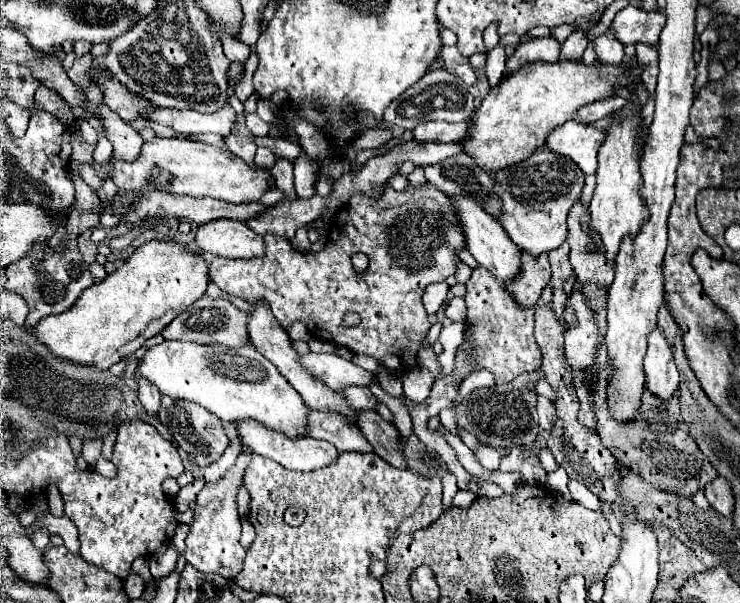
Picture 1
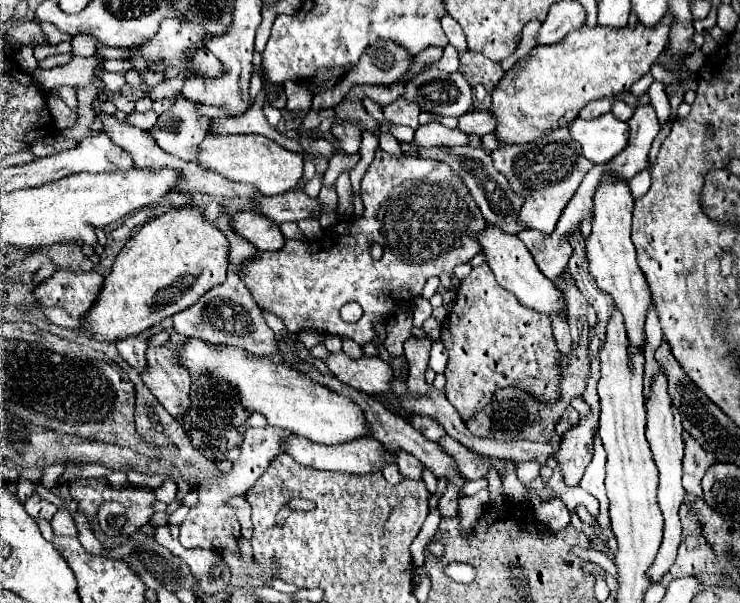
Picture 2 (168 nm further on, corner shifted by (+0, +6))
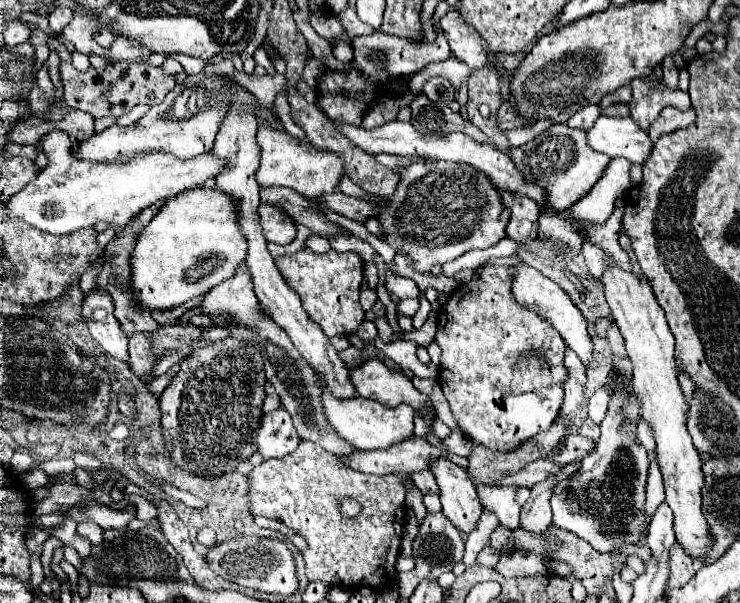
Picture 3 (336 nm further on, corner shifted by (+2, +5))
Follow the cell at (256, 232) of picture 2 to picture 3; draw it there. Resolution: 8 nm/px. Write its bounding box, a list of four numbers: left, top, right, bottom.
[259,204,297,244]

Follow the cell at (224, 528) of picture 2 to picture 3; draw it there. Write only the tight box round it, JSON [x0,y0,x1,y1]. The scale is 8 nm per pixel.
[257,408,299,458]

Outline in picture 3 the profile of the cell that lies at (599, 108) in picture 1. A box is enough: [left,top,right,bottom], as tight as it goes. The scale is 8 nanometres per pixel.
[567,104,599,130]

